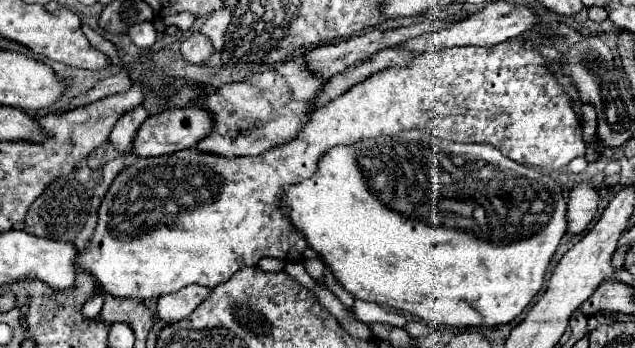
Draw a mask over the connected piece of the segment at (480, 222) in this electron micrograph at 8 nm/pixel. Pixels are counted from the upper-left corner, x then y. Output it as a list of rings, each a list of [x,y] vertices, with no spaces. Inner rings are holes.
[[[411,129],[401,131],[397,137],[373,137],[373,141],[359,141],[357,145],[337,145],[329,149],[317,163],[317,173],[313,177],[307,177],[305,181],[299,181],[295,185],[285,185],[283,209],[287,209],[287,217],[291,219],[291,225],[305,237],[305,241],[311,245],[313,251],[317,251],[323,259],[323,263],[331,269],[333,277],[355,297],[363,301],[373,301],[379,305],[389,305],[404,313],[413,313],[418,318],[432,326],[449,325],[449,327],[465,327],[465,325],[481,325],[481,327],[497,327],[513,321],[539,293],[543,285],[545,271],[549,267],[549,261],[559,245],[559,241],[565,235],[565,197],[563,187],[555,181],[555,177],[541,173],[535,167],[519,165],[511,161],[509,157],[503,157],[493,145],[463,145],[453,141],[441,141],[423,129]],[[419,191],[417,205],[411,203],[411,195]],[[447,203],[471,203],[471,215],[463,217],[457,213],[447,211]]]

